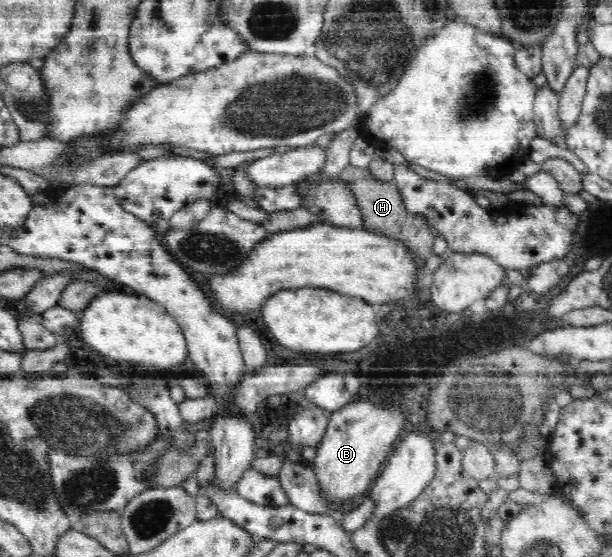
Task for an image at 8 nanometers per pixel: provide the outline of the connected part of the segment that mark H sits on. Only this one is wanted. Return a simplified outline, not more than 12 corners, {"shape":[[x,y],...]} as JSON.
{"shape":[[368,168],[341,171],[363,228],[407,241],[435,253],[424,216],[407,210],[394,180]]}

